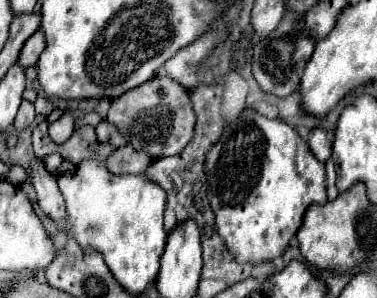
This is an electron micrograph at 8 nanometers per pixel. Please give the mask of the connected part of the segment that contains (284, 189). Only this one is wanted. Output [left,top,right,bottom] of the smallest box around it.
[206,110,326,264]

